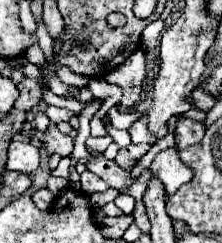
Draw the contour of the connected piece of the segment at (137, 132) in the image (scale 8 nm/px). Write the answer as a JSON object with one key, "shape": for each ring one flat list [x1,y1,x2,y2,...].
{"shape":[[142,116,140,120,136,120,132,126,130,126,130,136,132,136,132,142,134,144,140,144,140,142,146,142,146,144,152,144,154,140,150,138,150,132,146,130,146,118]]}

